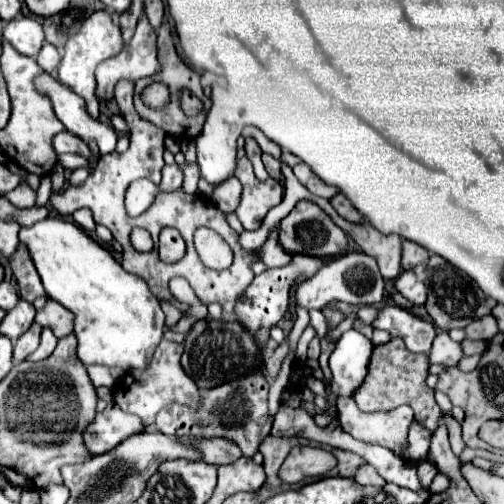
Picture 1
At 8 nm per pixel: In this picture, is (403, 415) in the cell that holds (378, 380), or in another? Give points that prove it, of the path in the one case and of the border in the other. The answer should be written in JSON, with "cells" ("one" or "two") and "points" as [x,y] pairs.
{"cells":"two","points":[[353,396],[359,410],[363,412],[390,411],[395,409],[395,407],[408,405],[414,410],[414,418]]}

